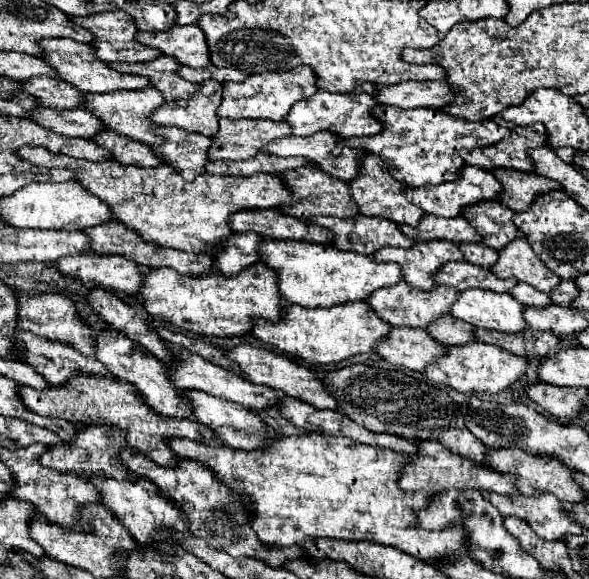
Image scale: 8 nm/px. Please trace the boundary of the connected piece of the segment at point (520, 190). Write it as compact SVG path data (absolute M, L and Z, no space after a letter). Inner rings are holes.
M494 168L492 174L502 184L502 192L498 196L498 202L514 212L522 212L522 210L530 208L534 196L538 196L540 192L558 190L558 184L554 184L554 180L534 176L534 172Z

